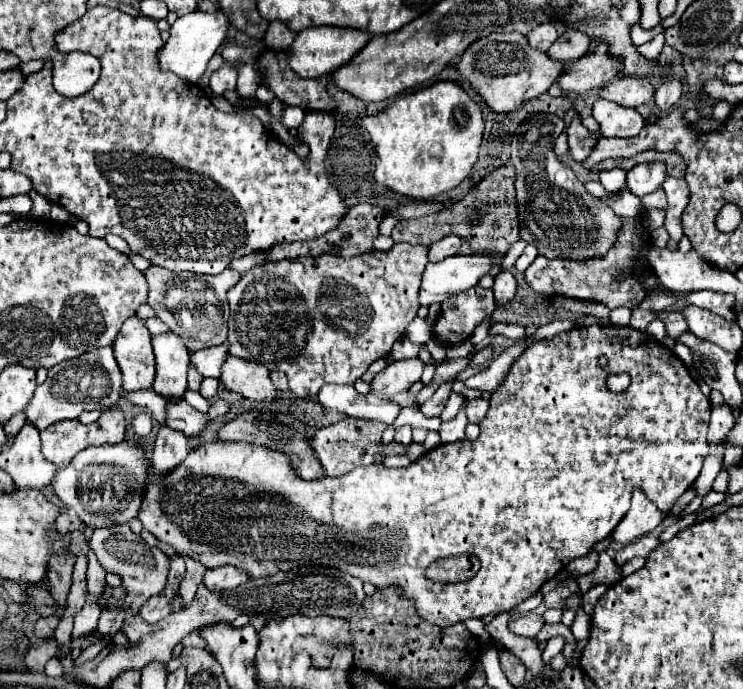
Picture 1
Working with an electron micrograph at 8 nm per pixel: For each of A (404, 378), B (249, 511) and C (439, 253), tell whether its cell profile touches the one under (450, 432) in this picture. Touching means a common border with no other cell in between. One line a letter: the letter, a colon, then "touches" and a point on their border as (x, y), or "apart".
A: apart
B: touches (452, 442)
C: apart

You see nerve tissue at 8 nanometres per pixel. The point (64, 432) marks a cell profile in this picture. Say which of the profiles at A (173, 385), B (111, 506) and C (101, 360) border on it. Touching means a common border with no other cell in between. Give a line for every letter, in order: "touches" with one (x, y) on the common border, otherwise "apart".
A: apart
B: touches (88, 447)
C: touches (59, 421)

